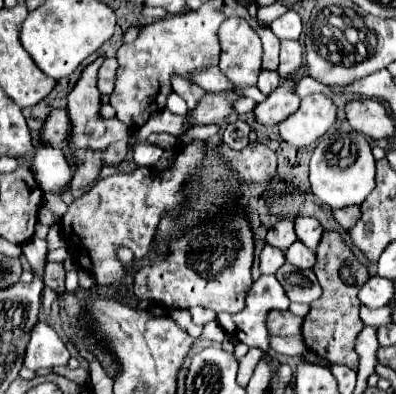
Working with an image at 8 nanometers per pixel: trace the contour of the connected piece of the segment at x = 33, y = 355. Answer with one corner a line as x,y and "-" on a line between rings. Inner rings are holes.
37,322
29,334
29,346
25,350
23,366
37,370
37,368
51,368
51,366
67,366
69,350
65,342
57,336
57,332
47,322

